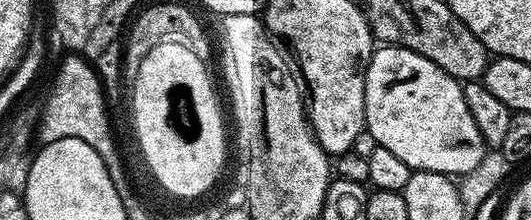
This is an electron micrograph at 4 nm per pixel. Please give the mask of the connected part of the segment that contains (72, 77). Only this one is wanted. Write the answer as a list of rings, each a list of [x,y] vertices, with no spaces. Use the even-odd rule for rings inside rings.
[[[68,54],[60,64],[60,73],[48,92],[48,101],[42,104],[40,111],[38,140],[41,145],[54,142],[58,138],[82,138],[94,150],[98,150],[98,158],[106,166],[110,174],[110,182],[120,184],[120,188],[131,188],[133,181],[124,184],[130,178],[130,172],[124,169],[120,161],[120,152],[116,149],[116,140],[112,137],[112,128],[108,125],[108,108],[104,105],[104,88],[96,77],[91,63],[83,55]]]

